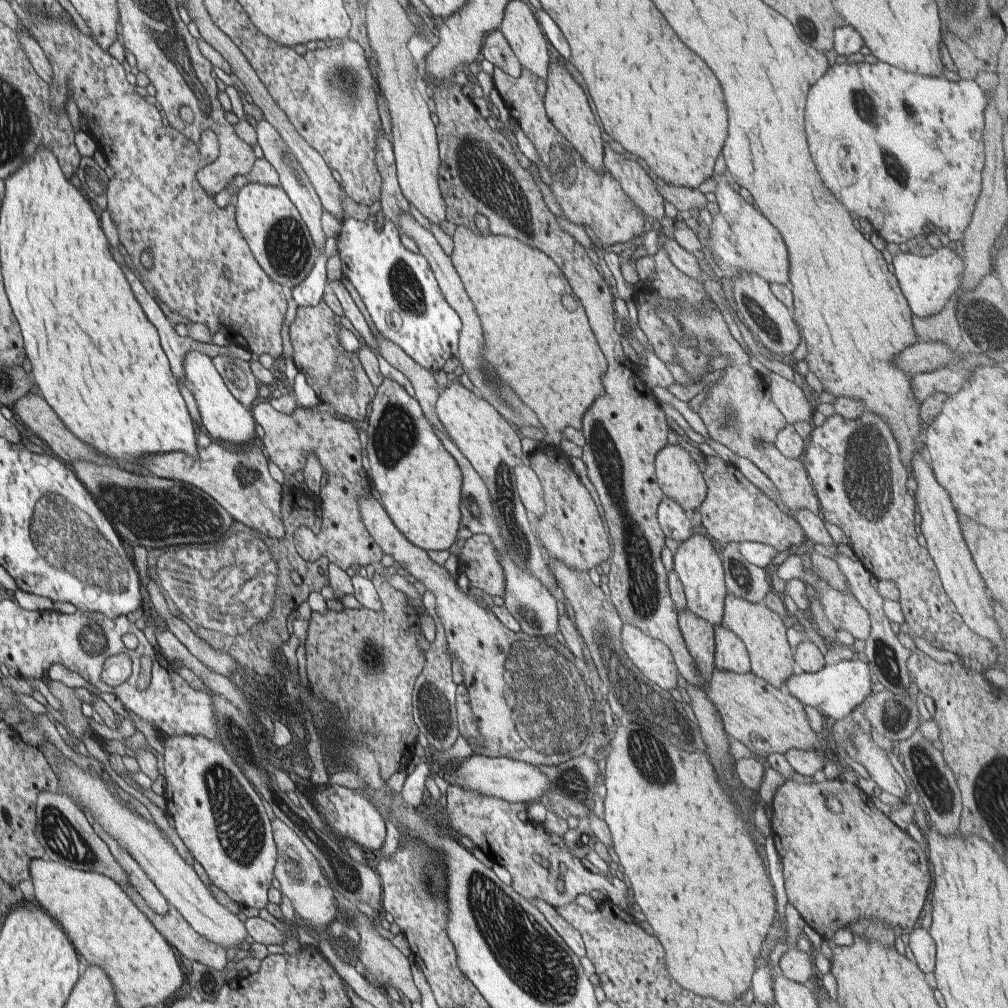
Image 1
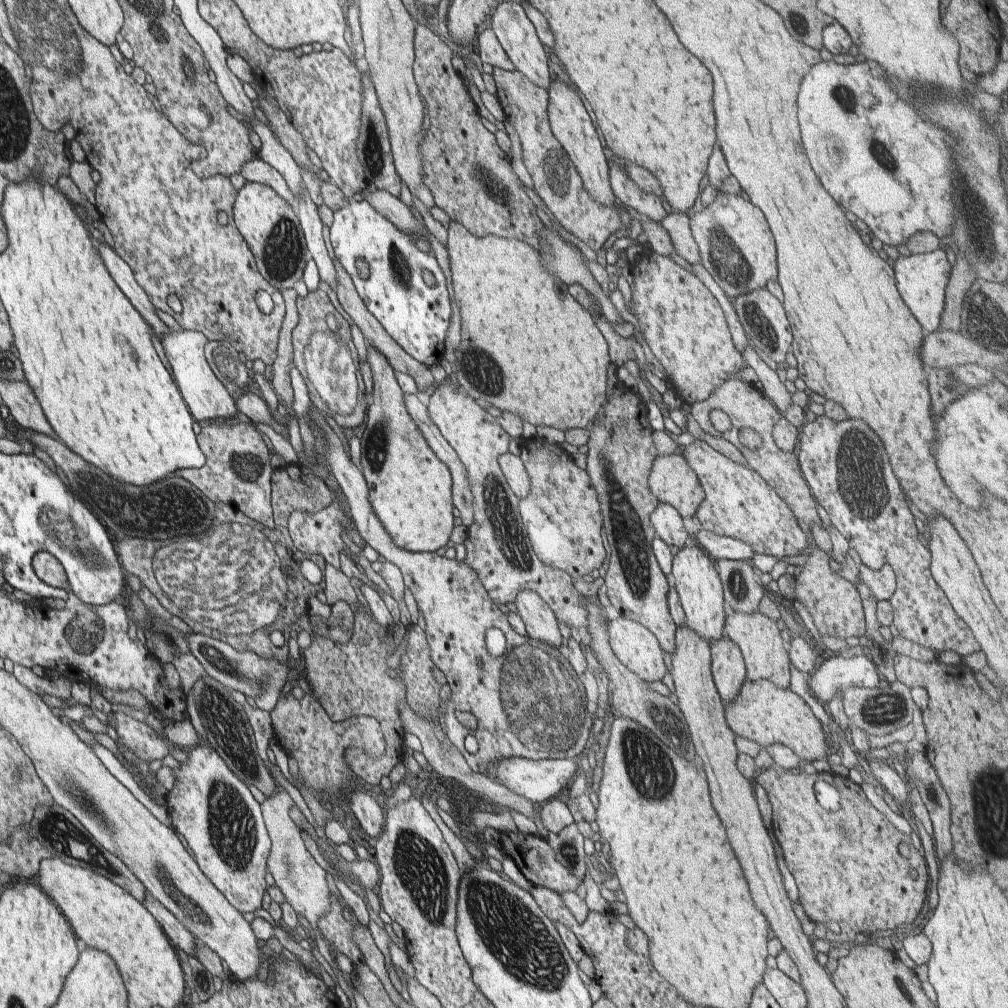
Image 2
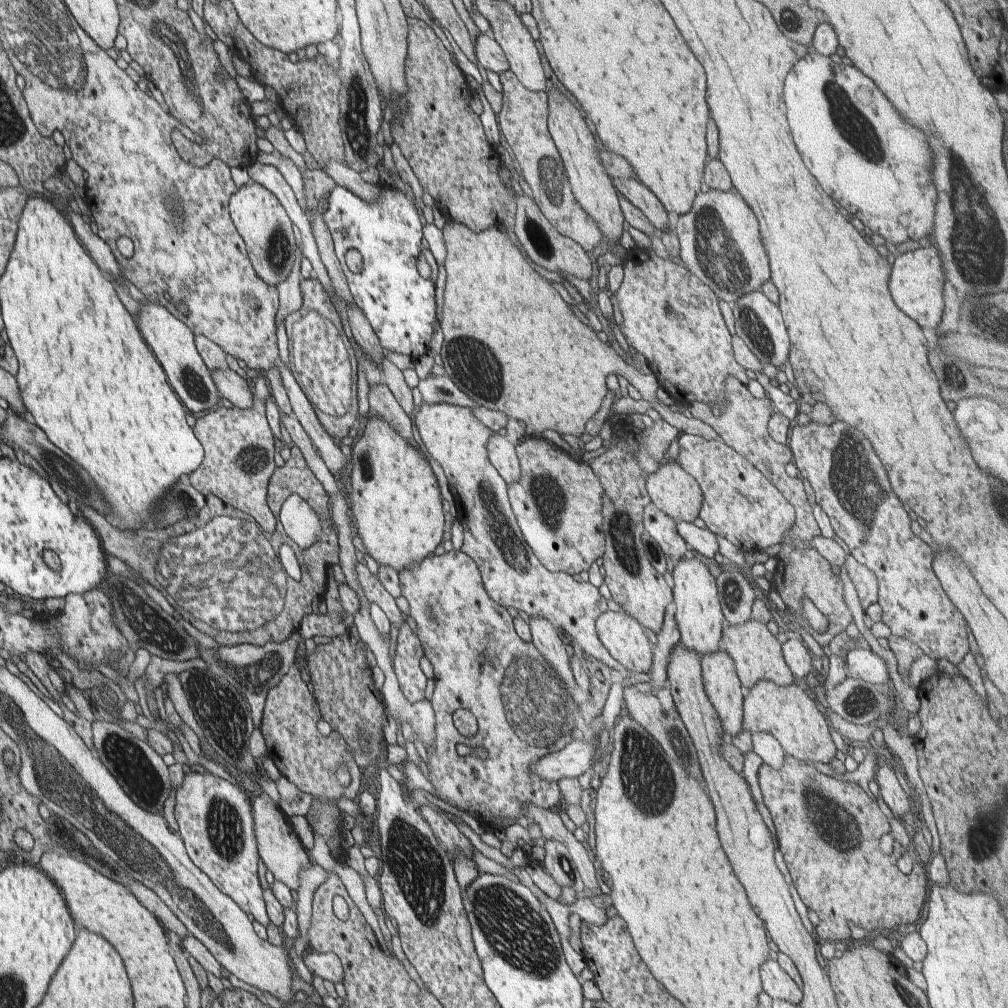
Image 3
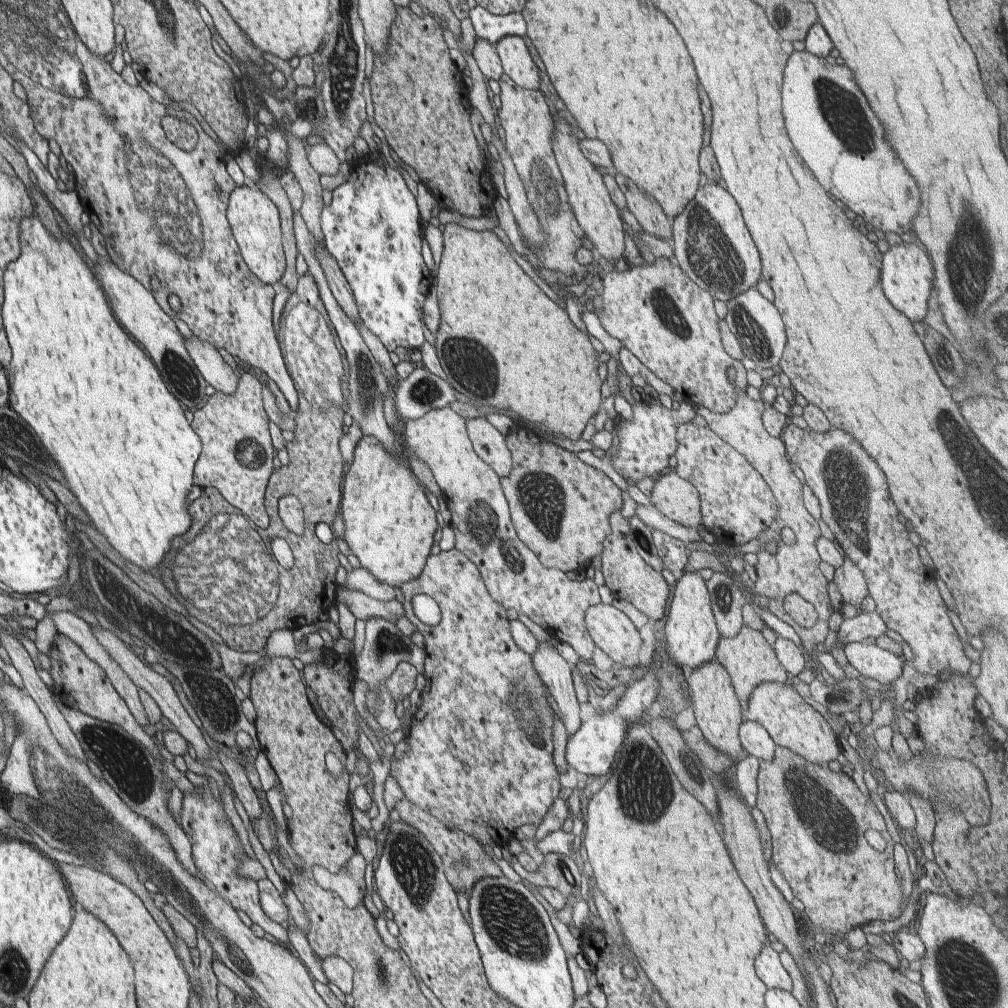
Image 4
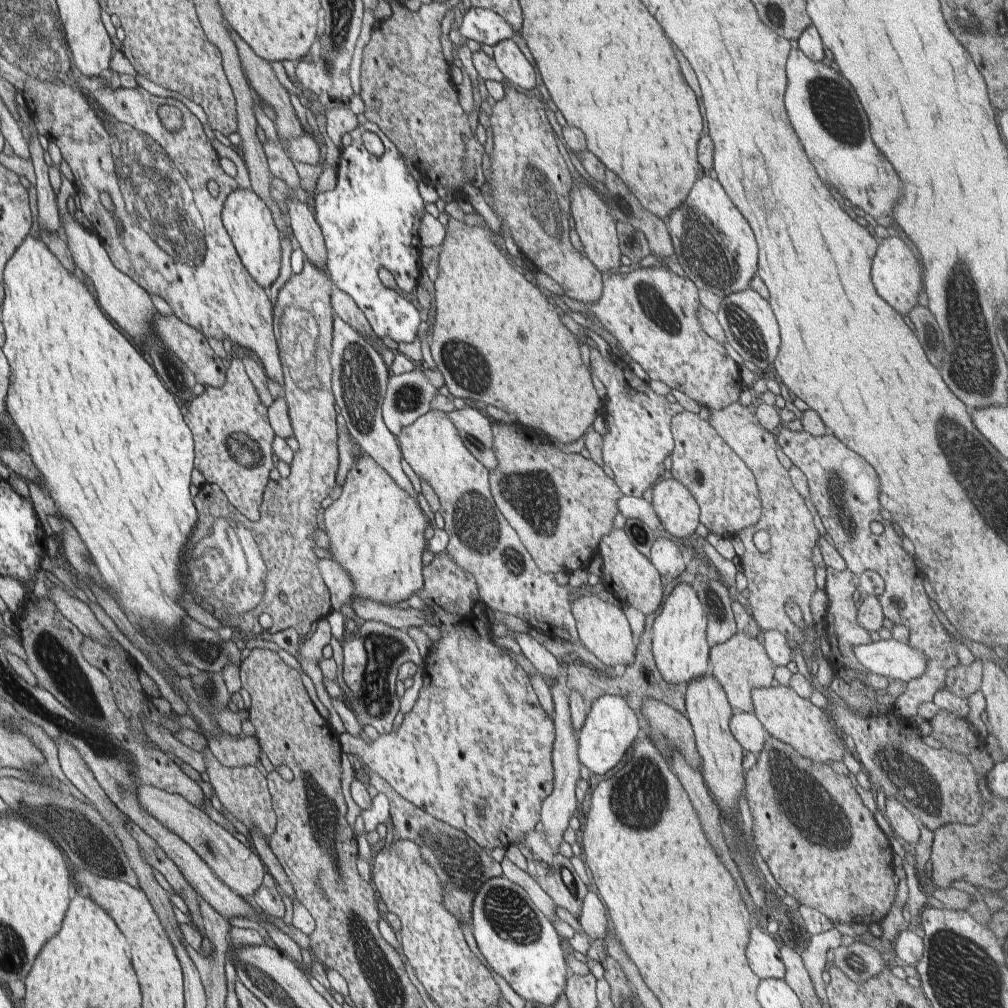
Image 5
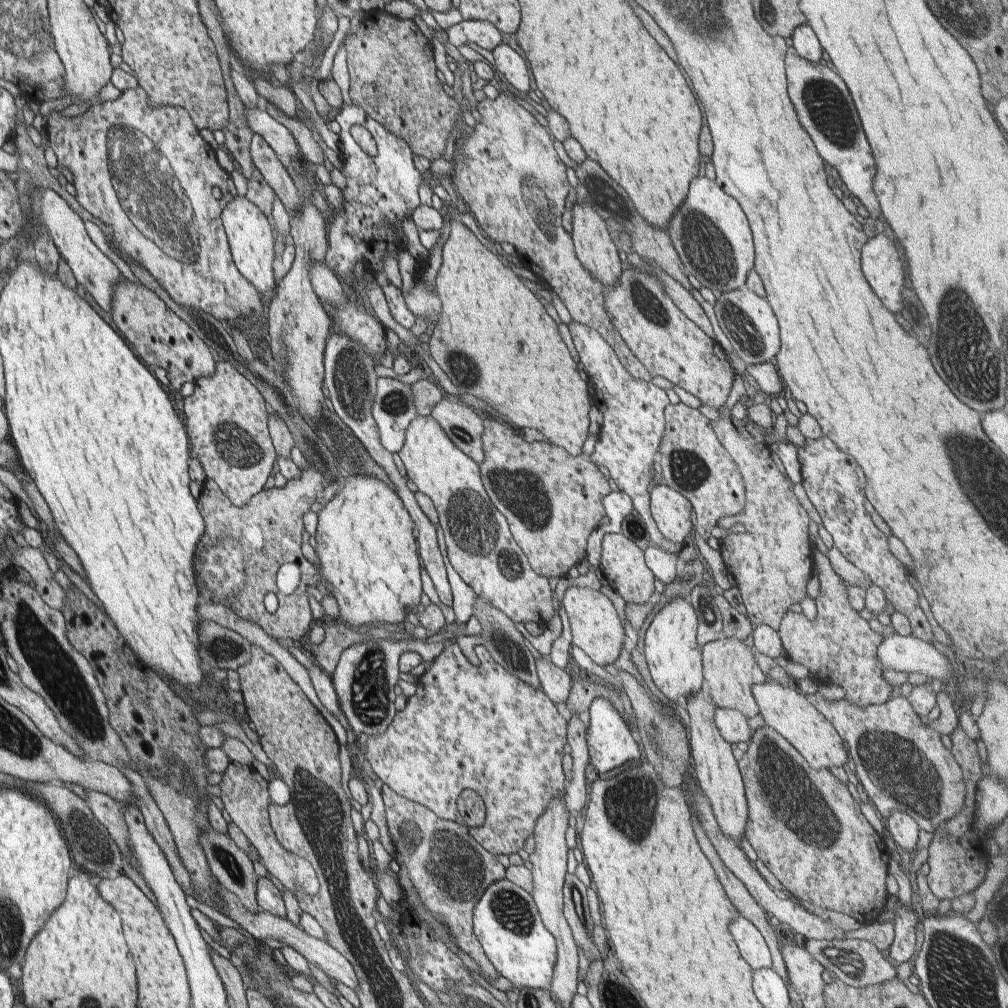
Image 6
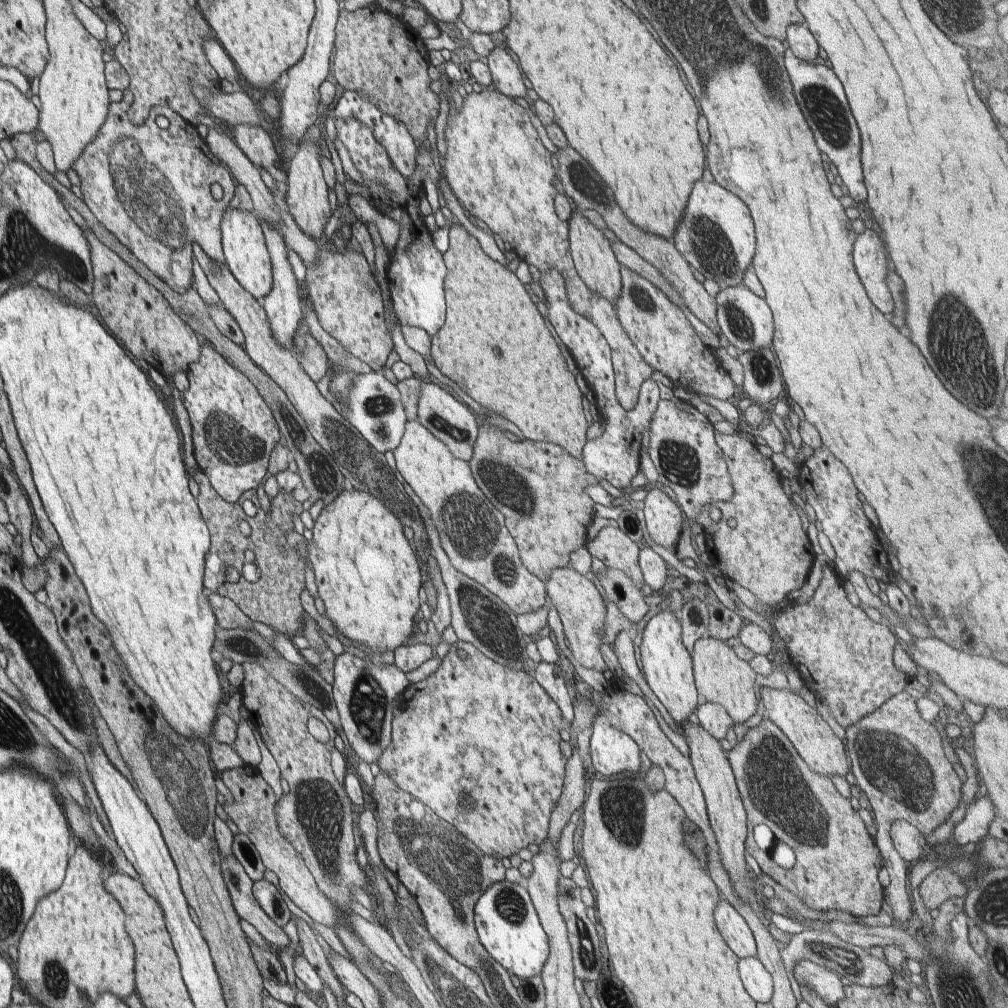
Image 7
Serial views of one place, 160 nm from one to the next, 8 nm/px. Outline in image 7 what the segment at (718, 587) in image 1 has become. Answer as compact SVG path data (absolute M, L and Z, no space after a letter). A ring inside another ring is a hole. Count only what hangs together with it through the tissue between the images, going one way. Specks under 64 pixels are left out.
M664 610L648 620L642 632L642 668L644 679L663 704L668 714L680 725L697 710L700 705L697 688L694 684L692 658L682 644L682 624L674 616L674 611Z

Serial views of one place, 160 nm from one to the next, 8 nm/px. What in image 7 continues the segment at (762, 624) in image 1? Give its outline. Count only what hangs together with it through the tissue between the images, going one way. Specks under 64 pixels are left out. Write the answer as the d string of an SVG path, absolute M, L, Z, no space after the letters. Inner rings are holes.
M705 636L695 644L691 653L694 684L697 688L700 704L712 703L722 706L735 724L743 724L758 710L756 690L754 690L756 672L736 656L736 652L726 641Z

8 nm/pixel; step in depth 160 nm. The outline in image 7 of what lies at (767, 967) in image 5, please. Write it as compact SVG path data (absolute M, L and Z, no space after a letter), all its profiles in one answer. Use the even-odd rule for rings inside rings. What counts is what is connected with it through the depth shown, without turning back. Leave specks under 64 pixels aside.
M725 899L714 908L714 922L724 942L739 958L757 957L757 946L752 930L744 918Z

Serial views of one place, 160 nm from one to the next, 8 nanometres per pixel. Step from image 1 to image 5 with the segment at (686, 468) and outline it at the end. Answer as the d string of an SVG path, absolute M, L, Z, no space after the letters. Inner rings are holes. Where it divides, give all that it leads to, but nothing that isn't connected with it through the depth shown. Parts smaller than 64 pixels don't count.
M668 474L653 486L653 508L657 525L672 536L686 541L695 537L700 524L699 504L678 480Z

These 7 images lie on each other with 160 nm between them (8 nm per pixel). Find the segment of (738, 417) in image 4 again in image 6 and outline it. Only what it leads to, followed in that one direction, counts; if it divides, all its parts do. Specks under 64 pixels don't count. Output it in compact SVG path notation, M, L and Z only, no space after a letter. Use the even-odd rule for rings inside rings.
M728 416L712 425L722 446L728 450L738 472L742 474L746 498L740 516L724 516L718 520L718 527L726 530L730 530L732 524L744 522L744 530L720 539L720 554L733 578L736 568L750 568L750 572L737 585L746 604L748 621L753 626L767 625L779 631L782 618L790 606L799 604L807 596L807 584L813 576L810 518L794 494L794 484L776 466L768 440L764 440L763 430L756 424L748 424L748 420Z

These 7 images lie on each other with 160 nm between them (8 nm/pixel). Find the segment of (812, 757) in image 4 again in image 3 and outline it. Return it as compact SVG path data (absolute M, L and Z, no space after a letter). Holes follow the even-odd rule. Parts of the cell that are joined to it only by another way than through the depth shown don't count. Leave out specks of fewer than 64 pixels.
M769 680L758 681L751 689L745 690L743 698L743 730L751 734L765 732L770 733L780 744L790 757L798 761L806 762L824 762L829 764L832 758L836 756L836 746L830 735L830 723L826 714L821 711L818 701L813 694L802 690L796 683L786 686L778 686Z

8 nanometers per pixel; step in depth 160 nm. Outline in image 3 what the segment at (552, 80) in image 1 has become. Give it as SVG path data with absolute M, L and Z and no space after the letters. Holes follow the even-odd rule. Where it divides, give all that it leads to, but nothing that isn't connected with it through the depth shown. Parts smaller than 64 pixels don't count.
M552 87L547 91L549 98L549 115L547 127L561 154L572 194L575 199L596 222L603 232L603 237L618 240L623 230L625 218L619 203L618 194L613 185L613 179L603 167L601 150L596 147L594 135L588 129L582 110L572 104L558 88Z

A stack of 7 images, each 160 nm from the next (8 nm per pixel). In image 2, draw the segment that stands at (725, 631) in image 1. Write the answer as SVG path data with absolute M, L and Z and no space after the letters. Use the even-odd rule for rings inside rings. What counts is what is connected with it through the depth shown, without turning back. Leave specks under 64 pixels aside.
M728 636L711 640L711 671L724 704L733 701L747 680L745 660L740 647Z

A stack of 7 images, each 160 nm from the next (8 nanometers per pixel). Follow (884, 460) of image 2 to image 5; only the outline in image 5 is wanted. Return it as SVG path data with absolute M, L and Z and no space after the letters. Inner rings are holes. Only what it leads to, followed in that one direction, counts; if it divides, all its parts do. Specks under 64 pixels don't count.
M783 424L778 433L777 444L782 452L792 461L793 466L800 468L802 475L810 484L812 502L820 512L820 518L826 526L828 536L837 552L844 558L847 569L860 576L866 570L878 573L886 584L885 593L877 596L883 616L894 623L904 625L910 631L910 646L918 648L924 658L928 660L928 668L916 684L908 684L906 694L896 700L893 707L895 716L902 717L904 712L914 714L917 710L908 710L908 706L933 702L934 695L945 687L946 674L950 668L958 666L959 659L953 648L952 638L938 620L932 604L924 589L922 572L915 566L915 562L904 551L903 538L888 520L880 515L880 482L874 468L840 442L832 432L822 437L814 437L808 432L792 432ZM842 510L842 512L840 512ZM879 521L884 525L884 533L877 536L870 529L870 524ZM910 700L910 702L908 702Z

